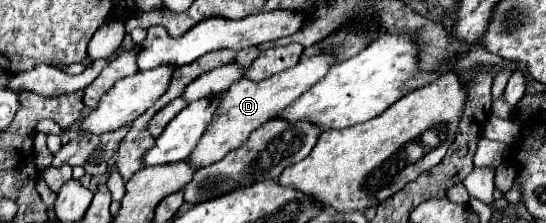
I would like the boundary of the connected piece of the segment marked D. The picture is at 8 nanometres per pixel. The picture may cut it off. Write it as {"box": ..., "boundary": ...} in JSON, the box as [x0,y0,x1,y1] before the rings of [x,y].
{"box":[187,53,337,169],"boundary":[[[319,53],[319,55],[313,55],[313,57],[301,59],[295,67],[281,71],[281,73],[277,73],[277,75],[265,79],[265,81],[257,83],[257,81],[241,79],[241,81],[237,81],[237,85],[231,85],[229,91],[225,93],[225,97],[221,99],[221,105],[217,107],[217,113],[213,115],[209,129],[205,129],[205,135],[201,137],[201,141],[197,143],[193,153],[187,157],[187,163],[195,169],[207,167],[207,165],[223,159],[231,149],[241,147],[247,141],[247,137],[251,135],[251,131],[255,131],[257,127],[267,123],[281,109],[291,105],[301,93],[305,93],[311,85],[321,81],[321,77],[325,77],[327,71],[335,63],[337,61],[335,61],[333,53]]]}

